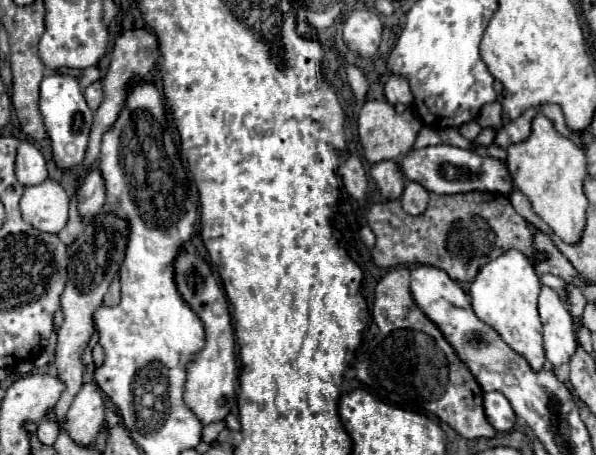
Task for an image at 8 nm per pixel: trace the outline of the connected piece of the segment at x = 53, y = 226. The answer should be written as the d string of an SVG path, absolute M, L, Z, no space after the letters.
M47 179L39 185L25 187L21 197L21 213L27 223L35 225L35 229L59 233L67 225L69 197L57 181Z

